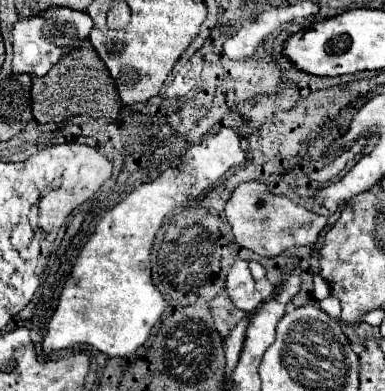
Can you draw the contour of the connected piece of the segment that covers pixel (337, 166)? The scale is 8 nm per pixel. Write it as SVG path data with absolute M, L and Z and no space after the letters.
M359 140L357 144L353 144L351 148L347 148L343 154L335 156L327 166L323 166L323 168L317 170L317 172L313 172L309 178L311 178L311 180L317 180L317 182L327 182L327 180L335 178L335 176L345 168L345 164L347 164L355 154L359 154L359 152L363 150L365 144L367 144L367 140Z

